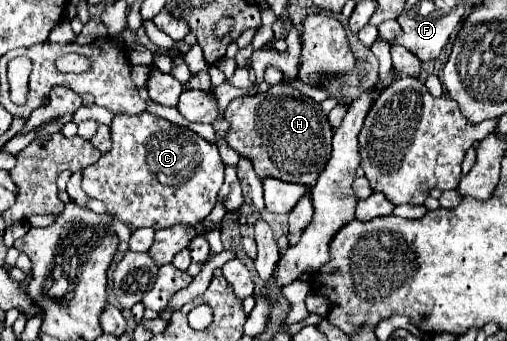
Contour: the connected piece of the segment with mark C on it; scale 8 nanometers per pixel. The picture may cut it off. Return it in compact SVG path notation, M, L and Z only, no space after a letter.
M117 114L111 122L111 150L105 152L95 164L83 170L83 190L101 200L107 212L115 214L119 220L129 222L133 230L149 226L153 230L163 230L175 224L195 224L201 222L217 204L217 192L223 186L223 162L215 144L207 142L189 128L171 124L155 114Z

